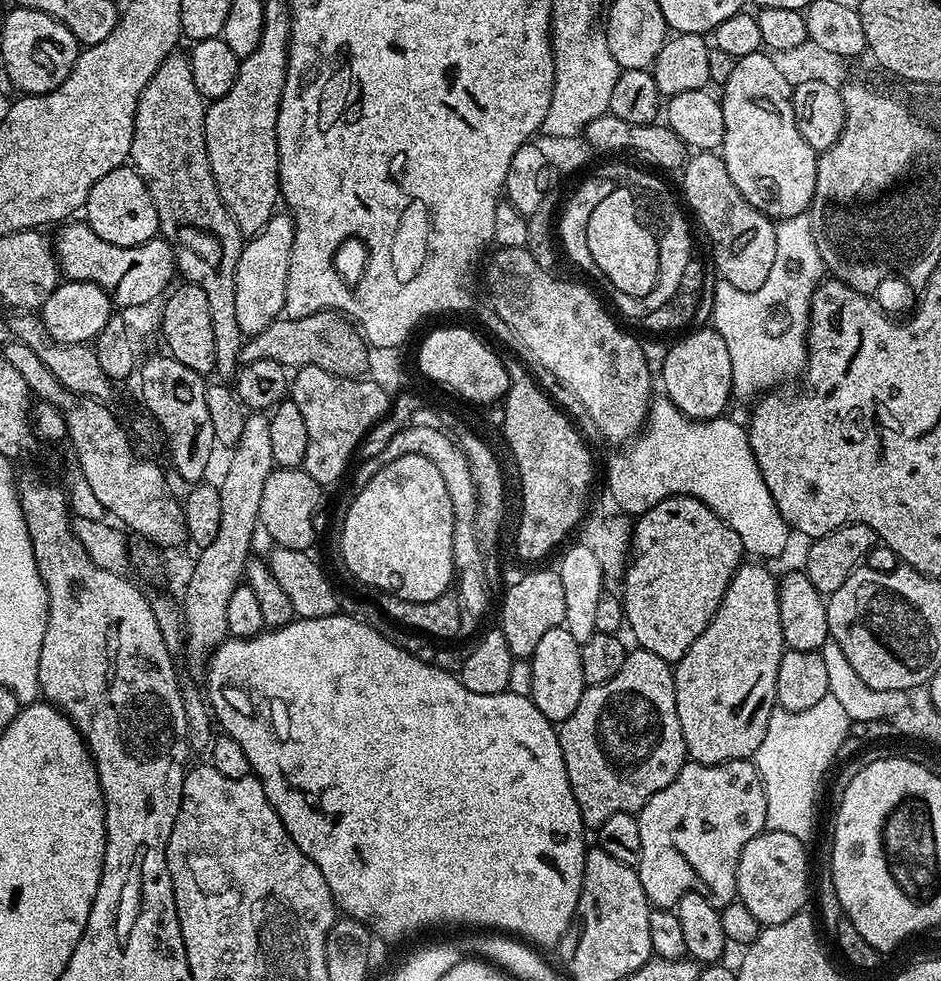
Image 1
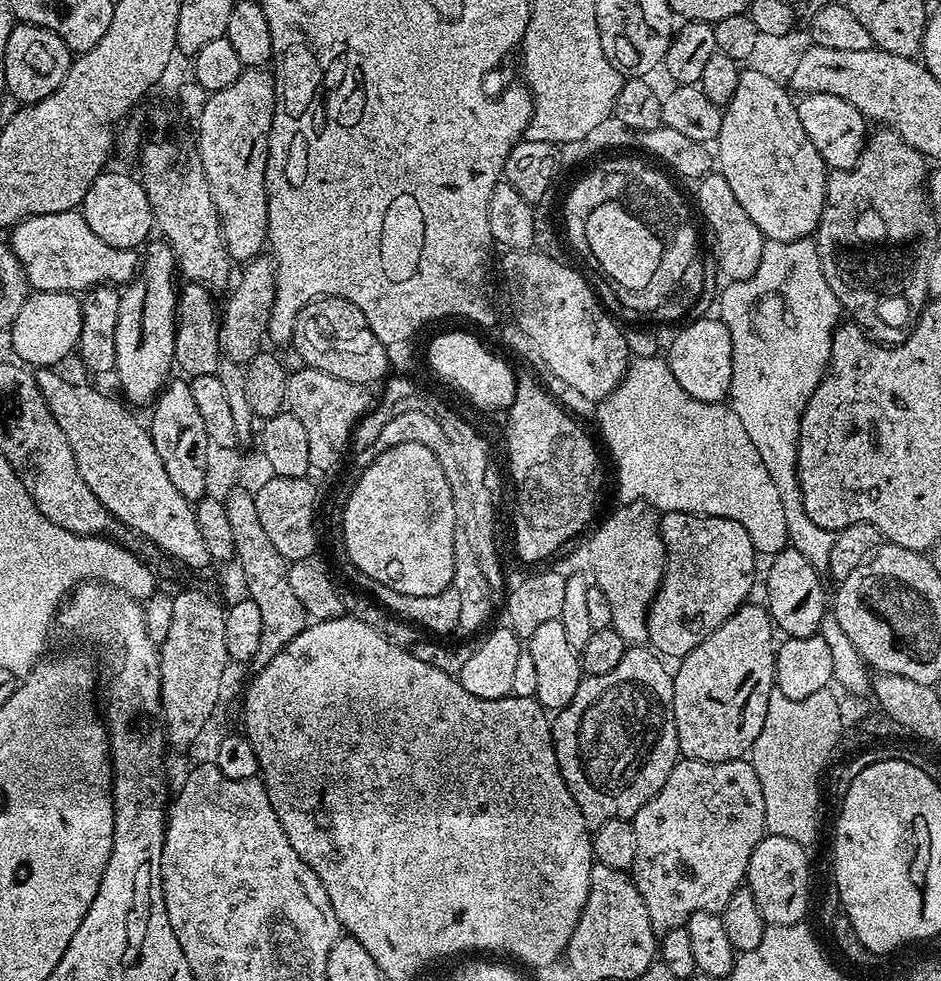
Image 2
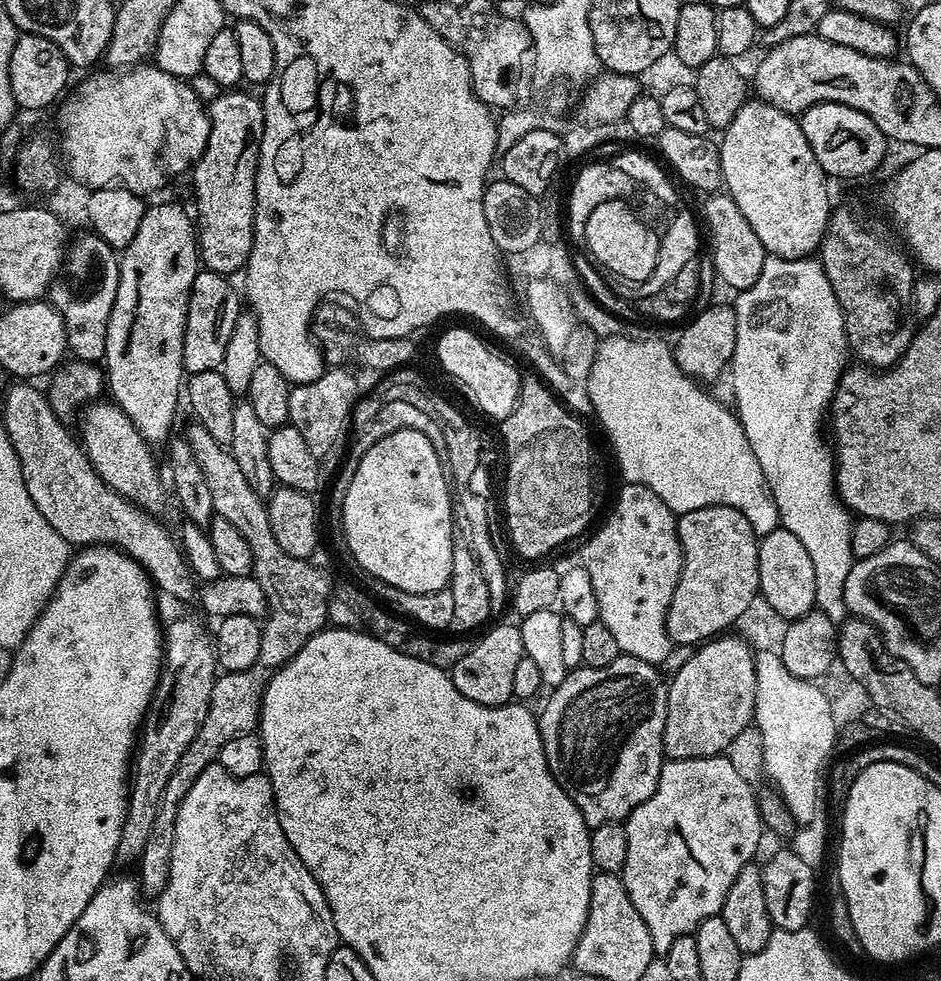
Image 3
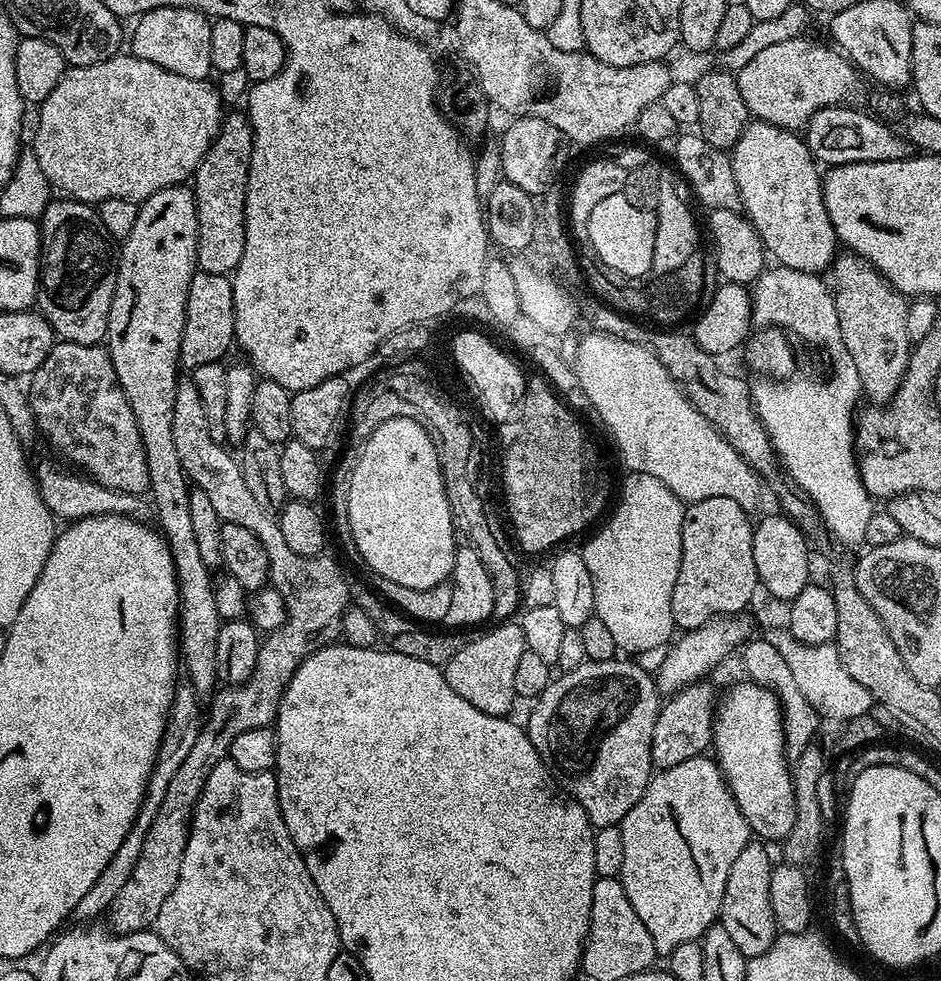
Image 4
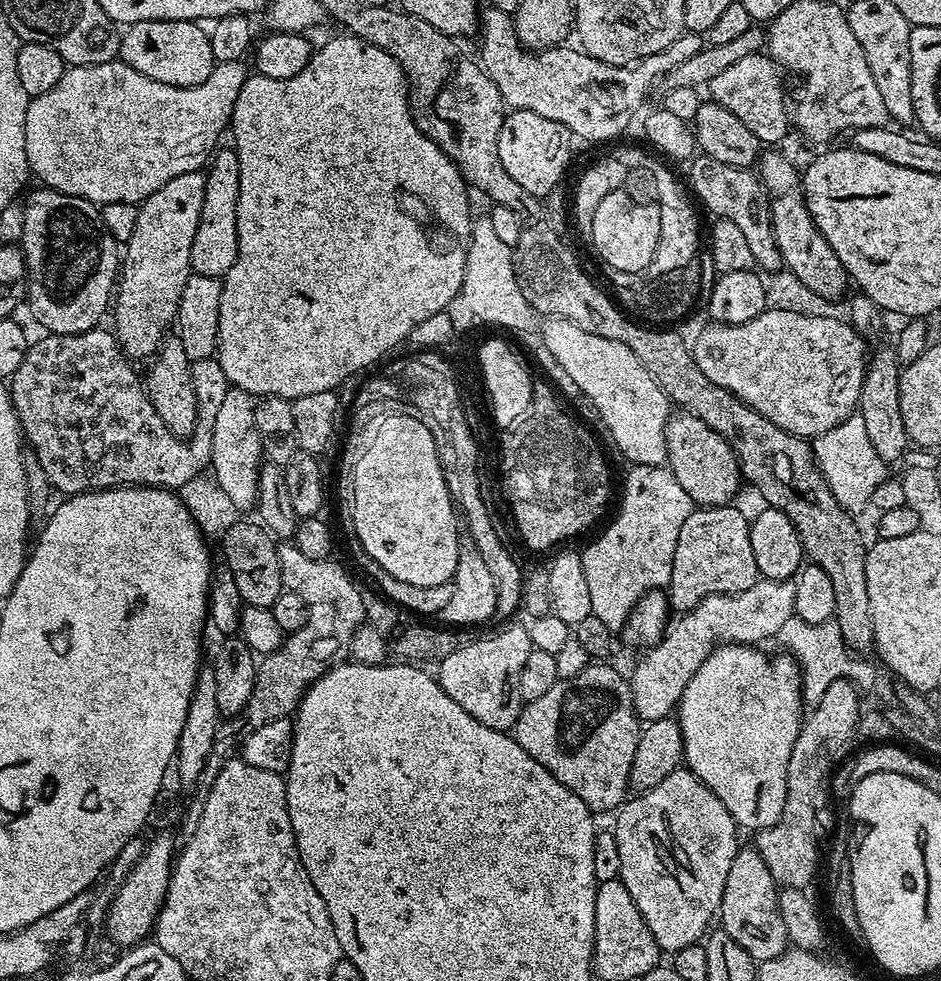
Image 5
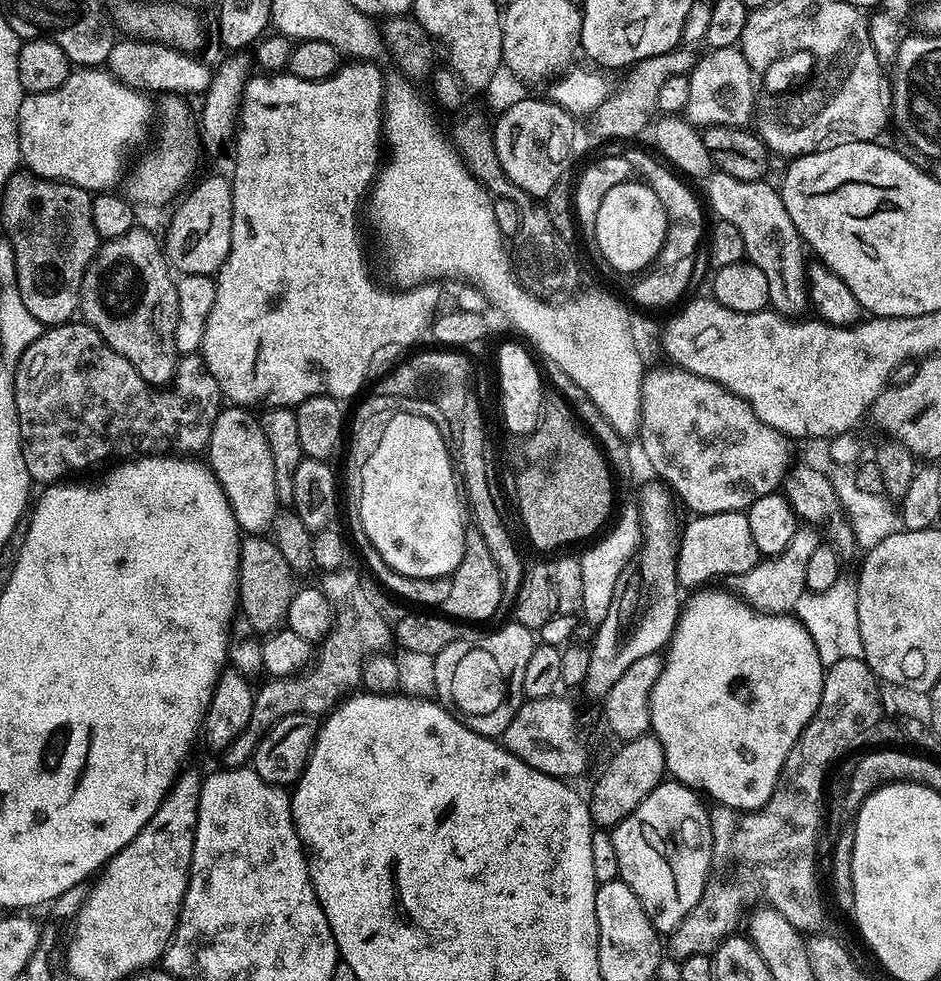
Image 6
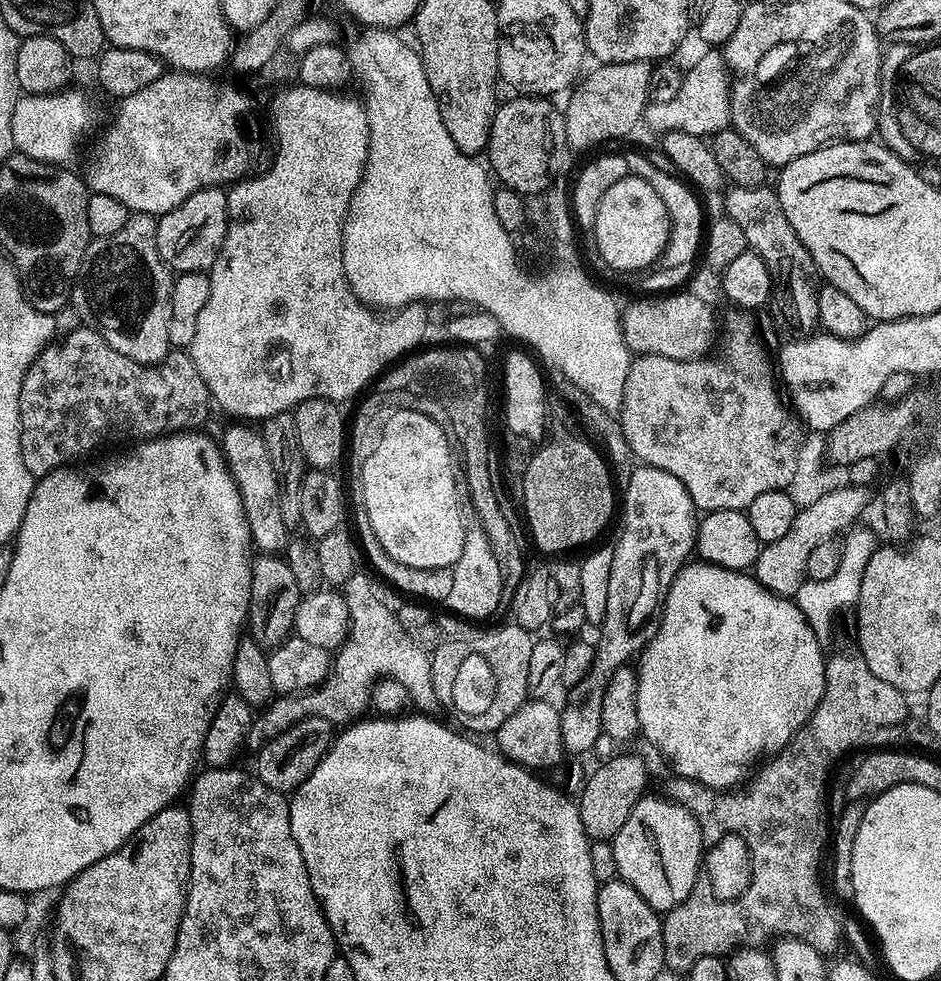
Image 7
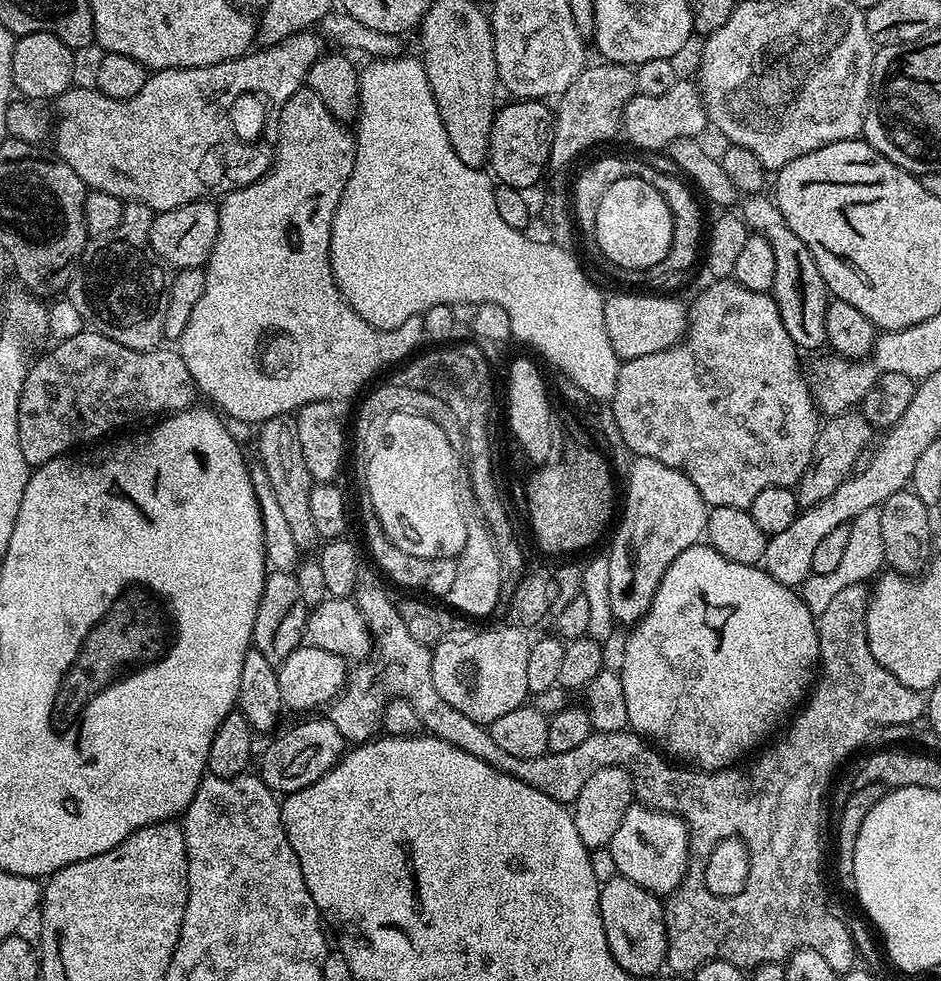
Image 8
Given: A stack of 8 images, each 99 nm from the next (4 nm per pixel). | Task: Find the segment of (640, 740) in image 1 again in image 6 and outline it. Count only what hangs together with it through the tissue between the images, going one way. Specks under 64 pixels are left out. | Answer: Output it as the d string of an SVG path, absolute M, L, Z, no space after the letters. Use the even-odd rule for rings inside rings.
M563 694L538 698L537 700L525 699L518 714L514 714L510 726L506 726L502 743L514 755L522 758L522 762L526 762L526 766L534 766L534 770L542 770L551 776L572 778L568 776L580 776L588 768L588 748L584 745L583 738L580 737L579 726L576 725L576 708Z

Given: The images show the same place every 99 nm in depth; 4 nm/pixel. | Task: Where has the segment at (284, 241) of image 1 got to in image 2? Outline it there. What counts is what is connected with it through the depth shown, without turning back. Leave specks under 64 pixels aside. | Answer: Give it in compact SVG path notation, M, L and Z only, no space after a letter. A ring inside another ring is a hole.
M268 254L255 256L243 265L244 277L235 281L231 289L232 297L228 305L223 305L220 320L220 342L222 352L227 359L236 364L247 366L257 354L265 347L272 307L276 297L276 277L272 257Z

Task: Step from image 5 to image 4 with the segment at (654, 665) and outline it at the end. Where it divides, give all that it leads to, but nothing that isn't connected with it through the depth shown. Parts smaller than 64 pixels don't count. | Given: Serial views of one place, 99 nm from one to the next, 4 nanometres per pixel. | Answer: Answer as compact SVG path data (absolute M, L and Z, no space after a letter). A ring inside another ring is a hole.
M744 614L717 616L706 626L695 628L692 632L684 632L681 640L677 639L663 653L665 656L660 669L655 669L654 679L660 692L675 694L681 692L683 688L689 688L691 684L703 681L707 677L704 676L707 672L714 671L736 647L735 652L753 635L752 624L746 617Z

